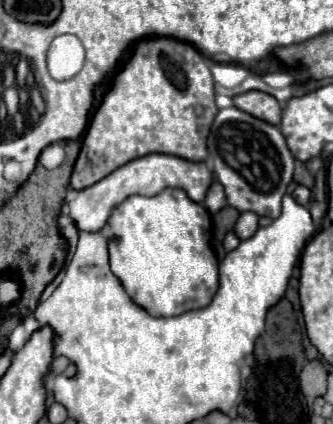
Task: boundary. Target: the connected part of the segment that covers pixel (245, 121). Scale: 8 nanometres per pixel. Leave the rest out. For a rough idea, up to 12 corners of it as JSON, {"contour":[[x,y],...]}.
{"contour":[[235,106],[207,148],[229,206],[269,218],[295,160],[279,126]]}

